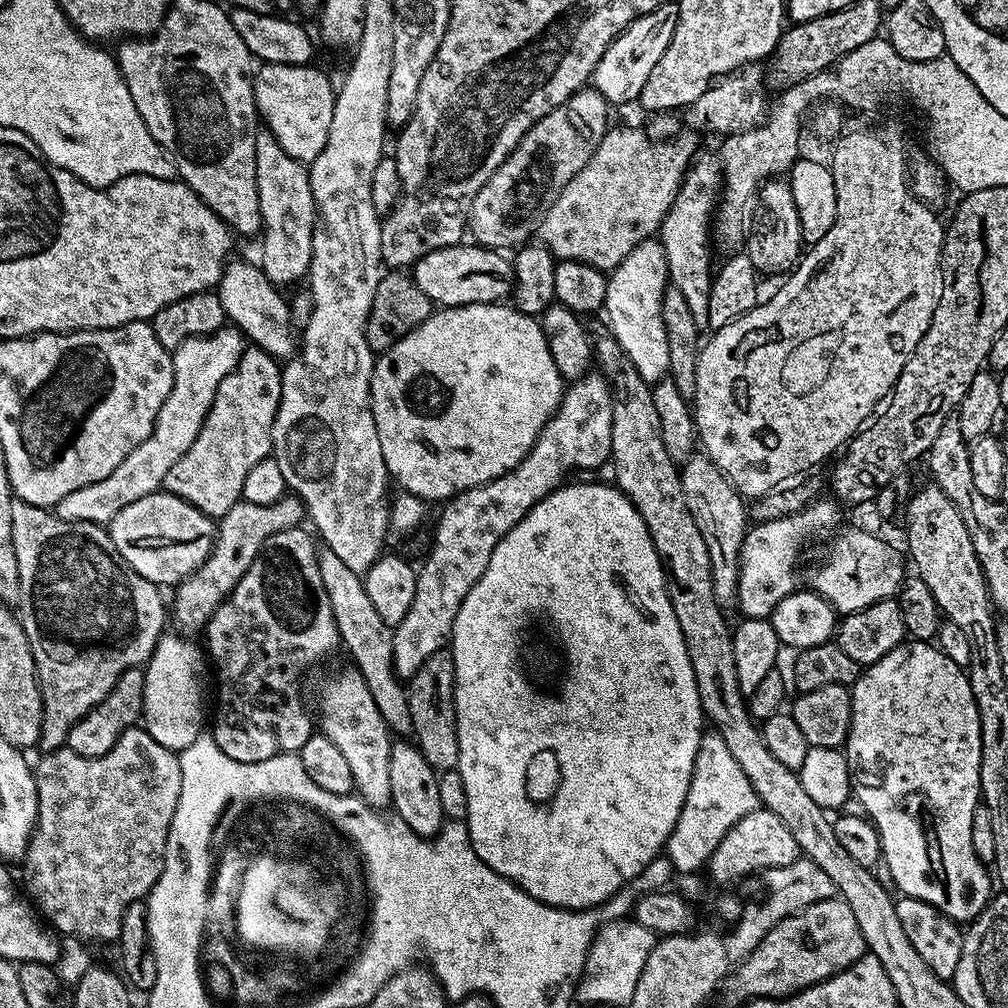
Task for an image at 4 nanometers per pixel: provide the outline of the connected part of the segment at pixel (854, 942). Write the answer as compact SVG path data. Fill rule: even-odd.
M842 898L823 900L787 916L768 931L752 953L729 972L722 985L724 1000L744 1006L749 1000L790 996L846 970L865 954L862 930L858 930L858 922L847 902Z

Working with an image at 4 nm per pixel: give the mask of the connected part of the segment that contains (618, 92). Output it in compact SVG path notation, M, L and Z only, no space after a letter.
M675 3L658 6L653 12L639 16L636 21L614 38L614 42L602 54L591 83L597 92L604 95L609 105L628 104L639 101L642 86L646 86L646 78L650 78L650 70L658 63L658 58L666 54L666 46L670 46L670 38L674 38L674 26L678 26L678 7Z

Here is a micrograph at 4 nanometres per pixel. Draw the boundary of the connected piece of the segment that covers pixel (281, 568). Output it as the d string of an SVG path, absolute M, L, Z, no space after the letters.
M303 527L291 528L276 532L271 536L254 558L250 570L246 570L246 574L232 591L232 595L221 602L218 610L208 620L206 629L208 648L206 644L206 652L210 657L211 667L212 664L216 667L216 680L220 683L220 701L216 704L216 725L213 728L211 725L210 734L218 742L222 754L230 754L230 758L234 758L234 762L242 762L243 764L266 762L266 758L274 758L287 752L299 753L300 748L306 746L306 738L310 738L314 734L314 716L308 713L308 708L304 705L304 696L300 693L299 680L307 674L308 668L314 667L323 656L330 655L335 648L338 648L340 635L338 634L338 626L334 622L334 610L330 610L330 594L326 594L326 586L322 584L322 573L318 570L317 541L315 539L312 541L304 531Z

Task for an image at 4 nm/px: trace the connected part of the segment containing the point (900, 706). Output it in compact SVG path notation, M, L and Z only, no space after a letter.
M909 639L894 650L890 650L890 654L886 654L878 662L867 665L856 679L856 683L851 685L850 691L852 693L852 721L846 741L846 755L852 774L854 798L864 807L864 815L878 830L880 855L882 861L890 868L895 891L934 906L951 920L957 922L975 920L976 915L988 905L994 895L994 880L989 869L974 854L972 845L972 819L981 803L978 766L982 762L982 738L978 726L978 706L970 690L967 671L959 668L946 653L940 651L935 643Z

